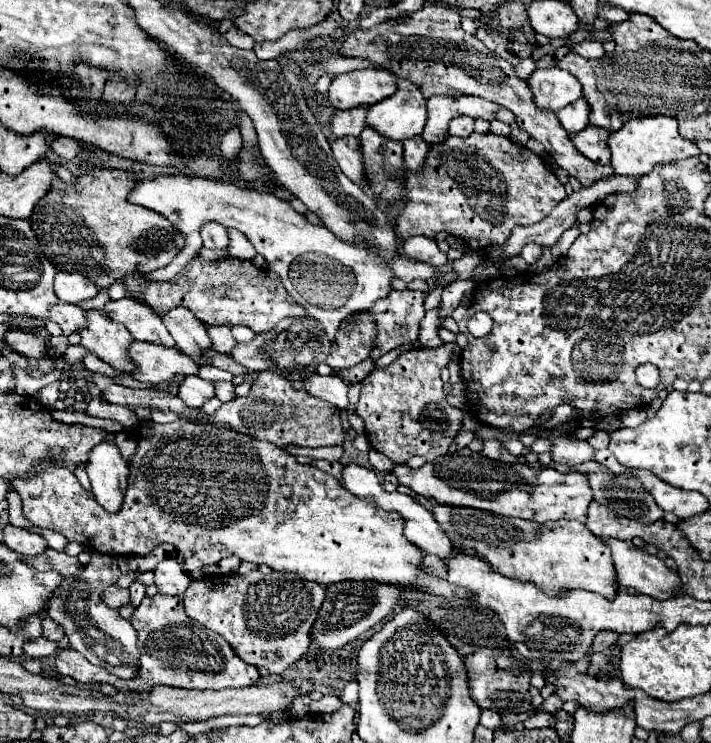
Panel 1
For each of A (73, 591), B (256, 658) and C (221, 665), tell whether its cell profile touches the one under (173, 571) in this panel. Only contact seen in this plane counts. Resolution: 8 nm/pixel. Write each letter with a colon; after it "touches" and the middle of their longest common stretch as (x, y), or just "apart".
A: apart
B: touches (186, 589)
C: touches (170, 595)

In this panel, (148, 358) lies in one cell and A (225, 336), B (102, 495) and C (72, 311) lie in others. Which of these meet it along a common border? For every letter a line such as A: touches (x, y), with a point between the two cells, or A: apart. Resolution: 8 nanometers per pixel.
A: apart
B: apart
C: apart

